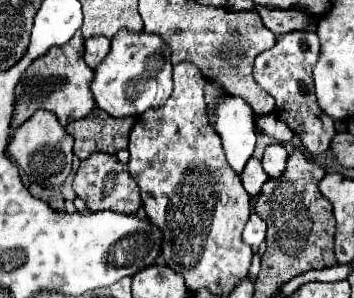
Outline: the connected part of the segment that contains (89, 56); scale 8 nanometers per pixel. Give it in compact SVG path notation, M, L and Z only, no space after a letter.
M92 36L84 42L84 62L94 70L110 50L110 40L106 36Z

